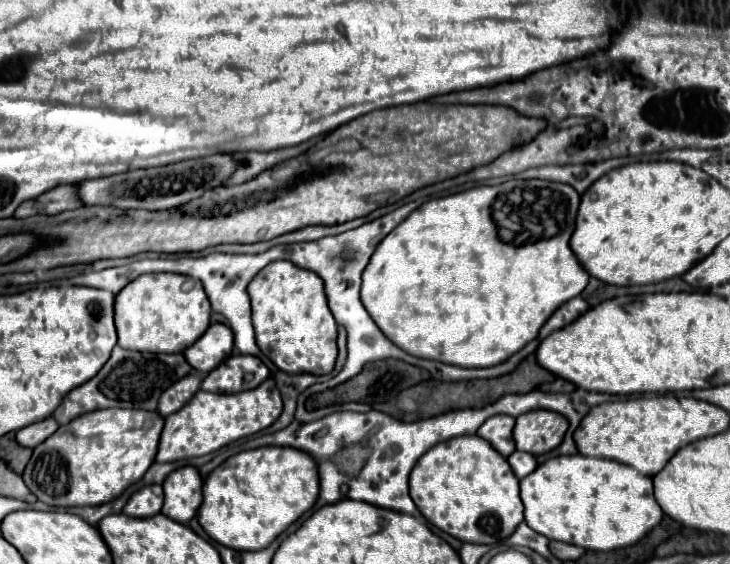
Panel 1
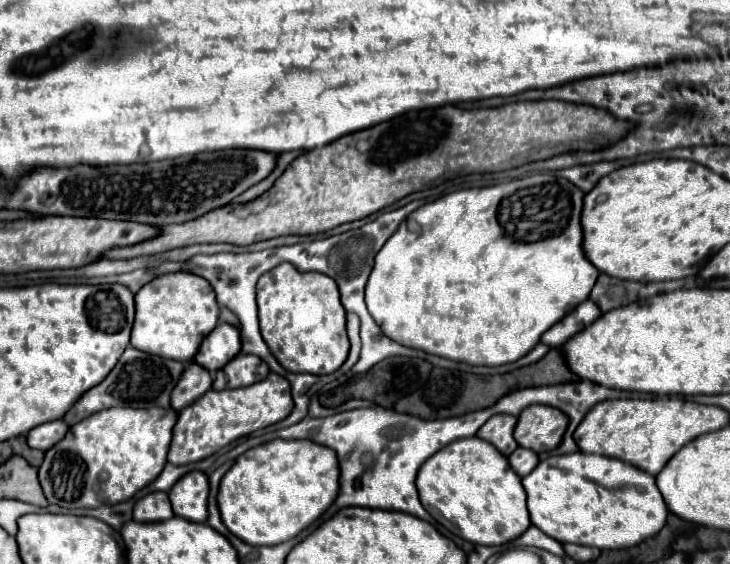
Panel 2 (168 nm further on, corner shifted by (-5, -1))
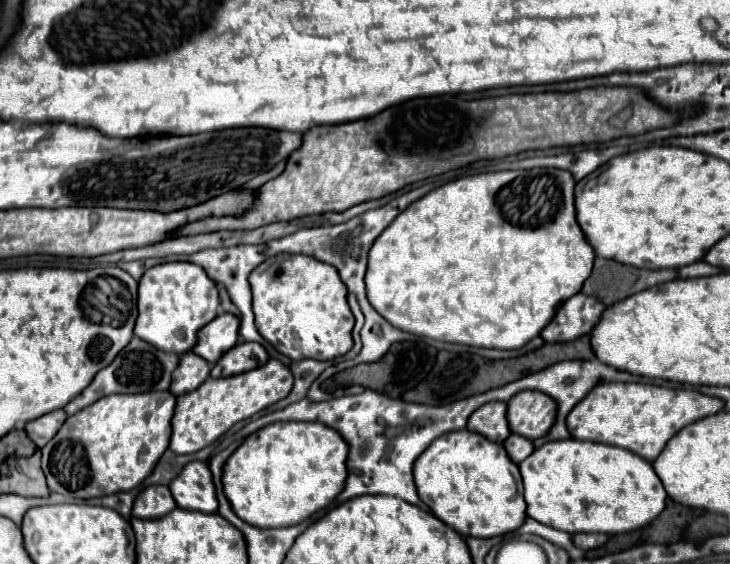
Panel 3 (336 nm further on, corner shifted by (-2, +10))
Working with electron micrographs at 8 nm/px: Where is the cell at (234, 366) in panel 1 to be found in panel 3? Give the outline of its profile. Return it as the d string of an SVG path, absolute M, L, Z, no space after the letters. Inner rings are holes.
M240 342L230 352L226 352L212 368L212 378L236 376L248 370L254 370L268 362L268 354L258 342Z

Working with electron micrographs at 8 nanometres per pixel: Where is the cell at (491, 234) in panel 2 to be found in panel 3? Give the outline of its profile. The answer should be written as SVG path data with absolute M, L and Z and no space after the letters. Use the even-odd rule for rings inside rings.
M532 168L526 174L504 170L504 172L466 176L428 192L426 196L410 204L404 212L400 212L396 220L374 240L370 248L368 270L366 270L366 292L368 292L368 300L372 308L378 310L380 316L386 318L394 328L416 334L416 336L474 346L474 348L496 348L496 350L522 348L526 342L536 338L540 330L554 318L554 312L560 308L560 304L564 304L570 296L582 290L582 284L590 276L590 270L594 264L594 250L586 242L586 236L576 222L574 186L576 186L576 180L566 170Z

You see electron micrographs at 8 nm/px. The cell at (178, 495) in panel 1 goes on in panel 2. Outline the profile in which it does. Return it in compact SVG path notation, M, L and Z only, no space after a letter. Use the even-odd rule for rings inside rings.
M191 471L183 475L169 491L175 515L195 523L205 523L209 517L207 497L209 497L209 483L207 475L201 471Z

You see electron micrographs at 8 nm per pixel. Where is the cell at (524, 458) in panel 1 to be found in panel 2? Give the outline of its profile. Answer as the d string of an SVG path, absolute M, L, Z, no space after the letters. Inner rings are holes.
M517 447L507 459L509 459L511 467L517 471L517 475L521 475L521 477L529 475L539 463L537 453L531 451L531 449L525 449L525 447Z

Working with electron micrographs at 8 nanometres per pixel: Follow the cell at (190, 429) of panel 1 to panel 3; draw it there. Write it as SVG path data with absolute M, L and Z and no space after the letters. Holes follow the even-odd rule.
M268 360L264 366L230 376L230 378L208 378L200 388L190 394L182 394L176 404L176 414L172 418L172 438L170 450L176 454L194 454L228 432L236 422L248 420L260 410L286 398L292 390L290 370L278 362Z

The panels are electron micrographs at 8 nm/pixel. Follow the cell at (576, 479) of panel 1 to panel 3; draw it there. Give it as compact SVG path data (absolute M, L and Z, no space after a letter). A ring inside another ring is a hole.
M576 438L546 442L520 464L520 474L524 480L524 498L528 504L528 516L556 530L564 530L568 534L574 534L574 532L602 532L602 534L632 532L632 530L638 530L650 524L664 510L666 490L660 478L656 476L652 464L642 460L638 454L618 448L618 446L586 442L586 440L576 440Z

